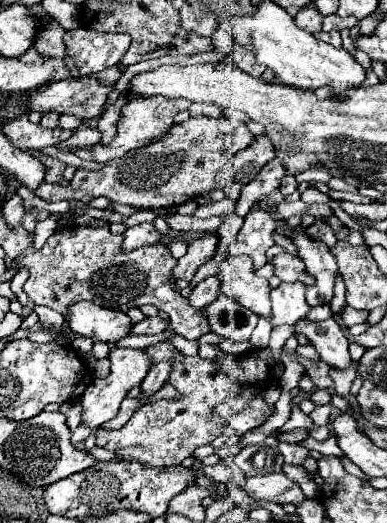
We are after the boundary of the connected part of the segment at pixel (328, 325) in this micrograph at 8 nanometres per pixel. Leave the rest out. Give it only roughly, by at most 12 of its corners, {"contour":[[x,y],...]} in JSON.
{"contour":[[334,319],[296,323],[320,359],[338,371],[352,367],[346,333]]}

